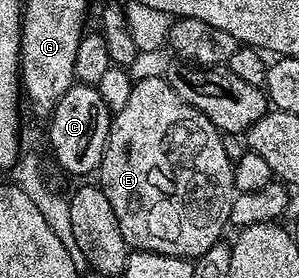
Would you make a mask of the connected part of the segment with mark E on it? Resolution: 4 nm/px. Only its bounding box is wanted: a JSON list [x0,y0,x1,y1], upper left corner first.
[96,77,236,260]

